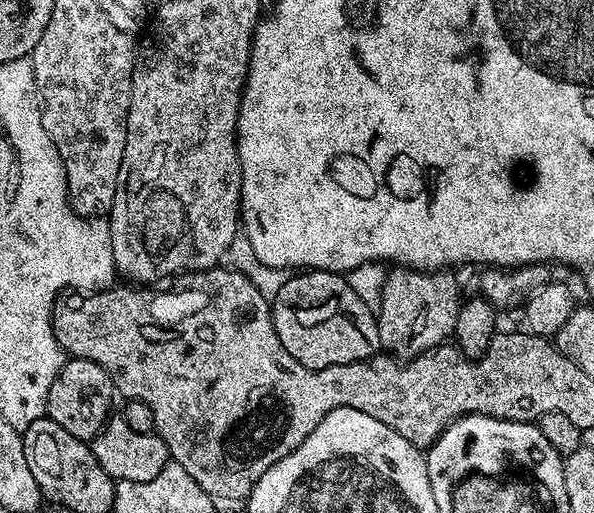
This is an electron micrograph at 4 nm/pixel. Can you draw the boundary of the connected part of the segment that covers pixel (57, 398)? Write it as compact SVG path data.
M68 357L57 372L57 380L47 393L46 417L52 418L65 432L84 440L90 440L103 429L111 410L111 397L116 397L117 391L111 385L105 368L93 364L88 358Z

